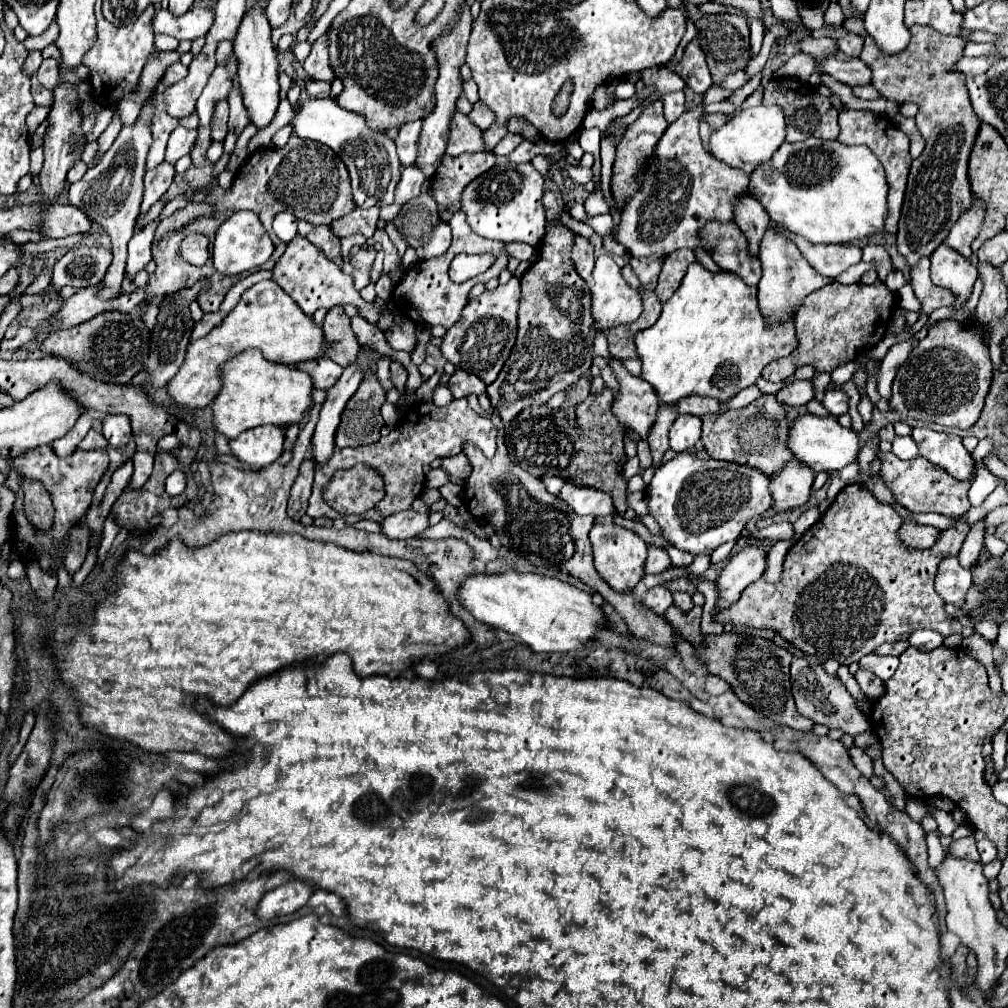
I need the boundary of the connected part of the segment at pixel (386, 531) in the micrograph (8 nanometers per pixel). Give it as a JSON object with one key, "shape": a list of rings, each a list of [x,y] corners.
{"shape":[[[401,511],[395,515],[389,515],[381,523],[381,533],[389,539],[411,539],[421,535],[429,525],[429,513],[417,513],[417,511]]]}

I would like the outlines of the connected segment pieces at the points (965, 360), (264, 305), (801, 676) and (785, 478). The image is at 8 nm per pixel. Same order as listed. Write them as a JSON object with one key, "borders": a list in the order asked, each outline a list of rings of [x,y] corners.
{"borders":[[[[941,319],[929,327],[925,341],[917,345],[917,353],[911,353],[909,361],[897,371],[897,377],[893,381],[893,395],[889,403],[903,417],[913,417],[917,421],[931,421],[931,423],[939,423],[947,427],[969,429],[981,417],[991,381],[993,377],[991,377],[989,347],[983,343],[981,327],[973,321],[967,321],[965,325],[955,319]]],[[[261,281],[241,295],[241,301],[221,321],[221,325],[187,347],[183,367],[167,385],[167,391],[175,399],[177,407],[197,409],[209,405],[223,385],[221,365],[247,349],[261,349],[269,361],[295,365],[323,357],[329,349],[329,343],[313,317],[303,315],[299,305],[277,283]]],[[[795,657],[791,663],[791,683],[793,683],[793,699],[797,705],[797,711],[803,717],[813,719],[815,723],[821,723],[829,729],[841,729],[843,733],[849,733],[851,737],[863,733],[869,727],[869,719],[857,709],[845,685],[839,681],[839,677],[829,675],[823,669],[823,665],[809,665],[805,657]]],[[[791,457],[779,475],[771,481],[771,493],[775,495],[775,509],[783,513],[807,503],[815,471],[805,467],[797,457]]]]}

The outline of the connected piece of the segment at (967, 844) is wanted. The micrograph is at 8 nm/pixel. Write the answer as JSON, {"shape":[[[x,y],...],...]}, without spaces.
{"shape":[[[963,837],[957,839],[949,845],[949,851],[955,853],[961,859],[969,859],[969,861],[979,861],[979,851],[977,851],[977,841],[973,837]]]}

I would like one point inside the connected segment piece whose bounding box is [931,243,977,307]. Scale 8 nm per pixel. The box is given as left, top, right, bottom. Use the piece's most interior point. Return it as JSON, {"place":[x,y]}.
{"place":[949,269]}

